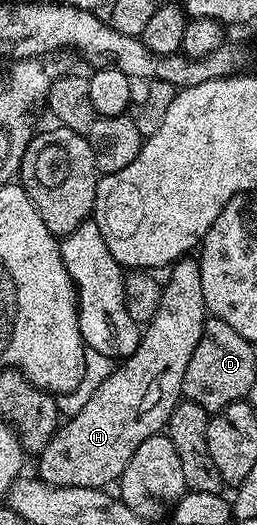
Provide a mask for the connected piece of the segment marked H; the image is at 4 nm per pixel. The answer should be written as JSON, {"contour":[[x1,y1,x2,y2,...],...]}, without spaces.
{"contour":[[185,256,174,263,168,273,169,278,162,285,162,296,157,304,157,312,153,320,146,323,135,351,116,365,112,374,86,401,85,408,68,417,56,430,53,440,49,440,46,448,38,454,38,477,49,485,93,489,110,487,110,482,112,485,125,472,125,464,129,464,133,452,137,452,139,445,166,427,173,408,183,398,185,368,189,368,193,348,197,348,197,340,201,340,203,325,207,323,209,315,201,287,198,261]]}

